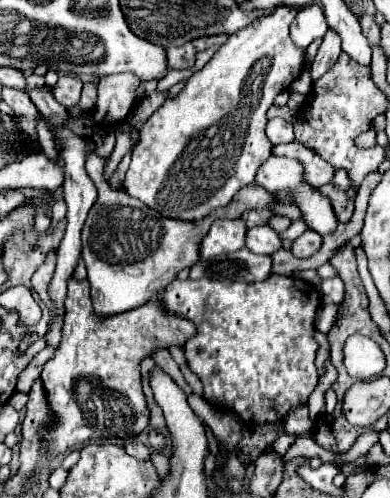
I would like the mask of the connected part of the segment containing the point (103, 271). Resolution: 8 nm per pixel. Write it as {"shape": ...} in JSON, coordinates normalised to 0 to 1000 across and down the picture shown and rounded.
{"shape":[[[254,311],[223,315],[218,339],[244,367],[254,396],[228,424],[228,440],[218,444],[208,472],[213,524],[223,536],[223,564],[233,572],[233,604],[254,637],[290,637],[300,629],[351,620],[356,612],[372,612],[382,600],[403,596],[408,584],[418,584],[418,576],[428,576],[464,540],[490,536],[495,528],[510,524],[510,488],[526,464],[536,464],[541,448],[562,436],[613,440],[628,420],[690,416],[695,424],[731,432],[746,444],[772,440],[767,416],[705,408],[700,396],[659,367],[623,376],[597,396],[592,412],[572,420],[572,428],[546,424],[536,436],[505,448],[428,440],[403,432],[403,424],[372,416],[356,400],[341,400],[315,384],[285,380],[259,351],[259,331],[269,331],[264,315]]]}

